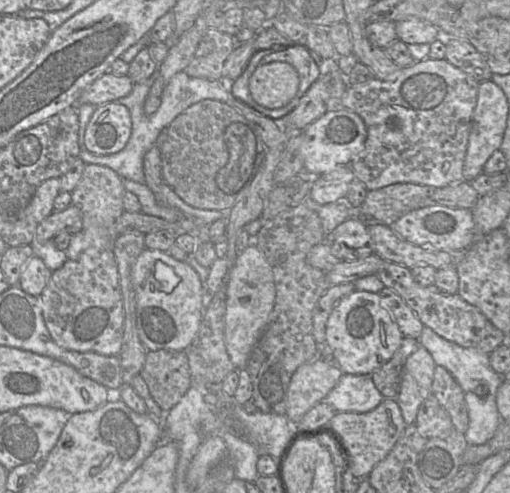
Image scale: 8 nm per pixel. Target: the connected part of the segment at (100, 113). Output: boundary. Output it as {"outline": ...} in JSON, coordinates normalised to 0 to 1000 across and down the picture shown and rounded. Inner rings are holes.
{"outline":[[[235,209],[188,215],[167,264],[165,296],[184,312],[224,312],[249,292],[259,266],[253,221]]]}

